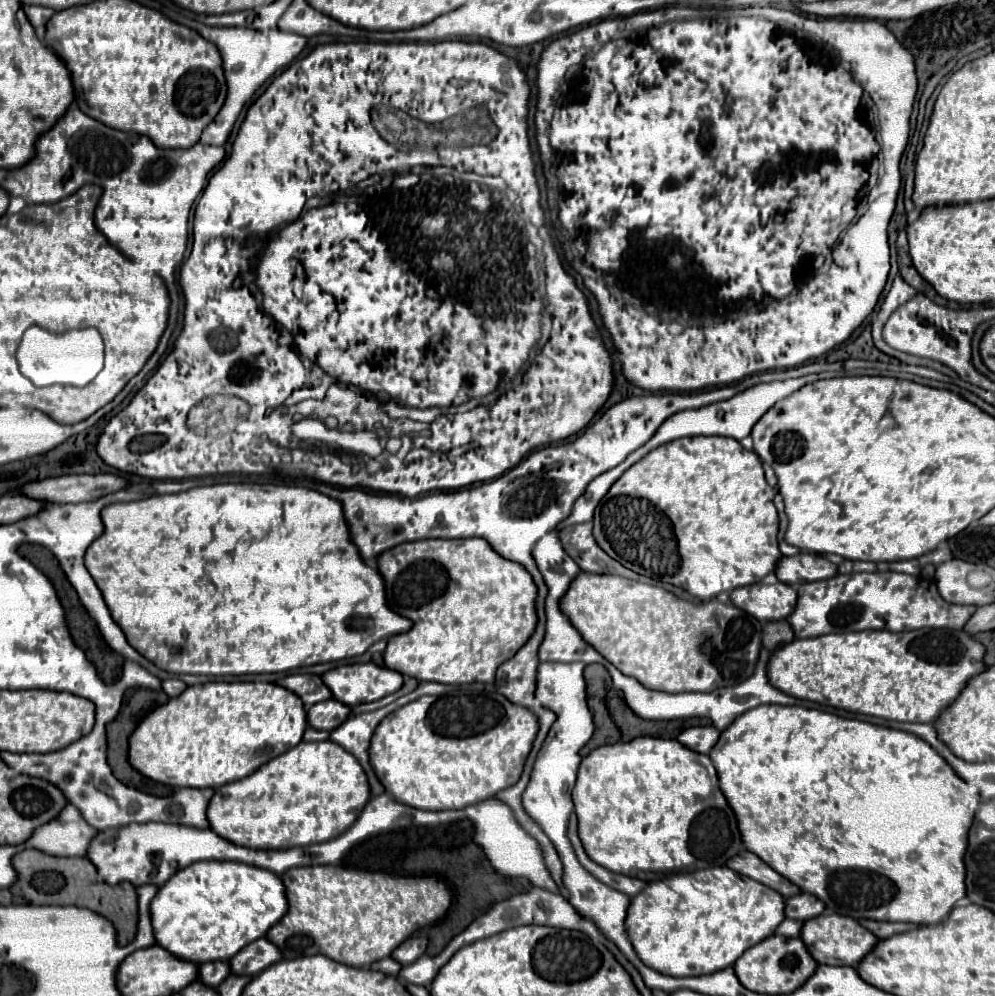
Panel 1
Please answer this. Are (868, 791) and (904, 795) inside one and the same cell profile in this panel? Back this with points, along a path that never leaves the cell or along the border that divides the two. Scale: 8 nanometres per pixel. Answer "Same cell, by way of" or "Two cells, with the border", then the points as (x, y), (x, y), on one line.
Same cell, by way of (886, 795)

